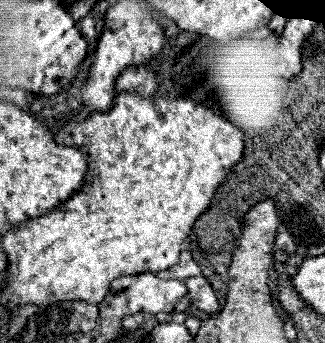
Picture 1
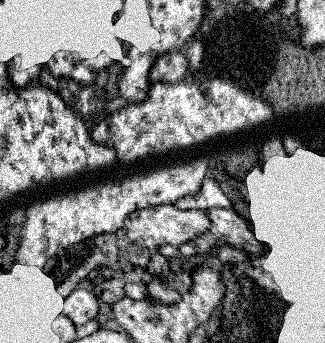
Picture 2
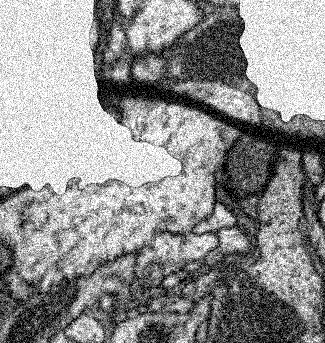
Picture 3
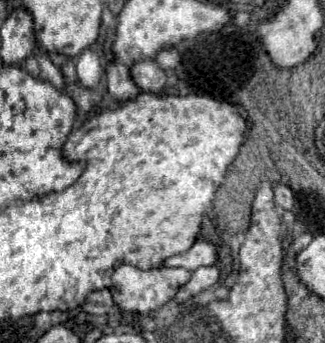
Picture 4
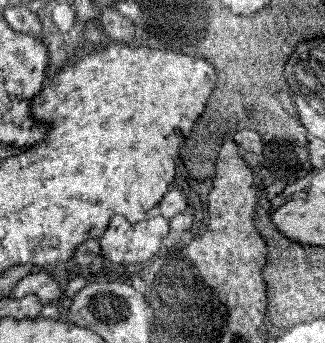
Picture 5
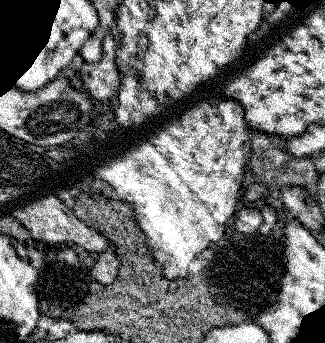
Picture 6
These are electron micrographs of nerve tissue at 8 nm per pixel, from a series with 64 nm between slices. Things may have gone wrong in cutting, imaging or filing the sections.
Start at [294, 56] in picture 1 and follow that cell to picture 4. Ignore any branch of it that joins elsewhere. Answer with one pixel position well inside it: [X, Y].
[293, 35]

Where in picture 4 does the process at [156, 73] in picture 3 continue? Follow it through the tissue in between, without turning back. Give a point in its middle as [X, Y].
[147, 74]

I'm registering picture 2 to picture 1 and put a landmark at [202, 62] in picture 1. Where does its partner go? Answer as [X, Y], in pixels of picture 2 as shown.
[240, 33]

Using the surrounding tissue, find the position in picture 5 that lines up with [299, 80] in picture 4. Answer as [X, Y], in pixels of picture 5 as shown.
[263, 25]

